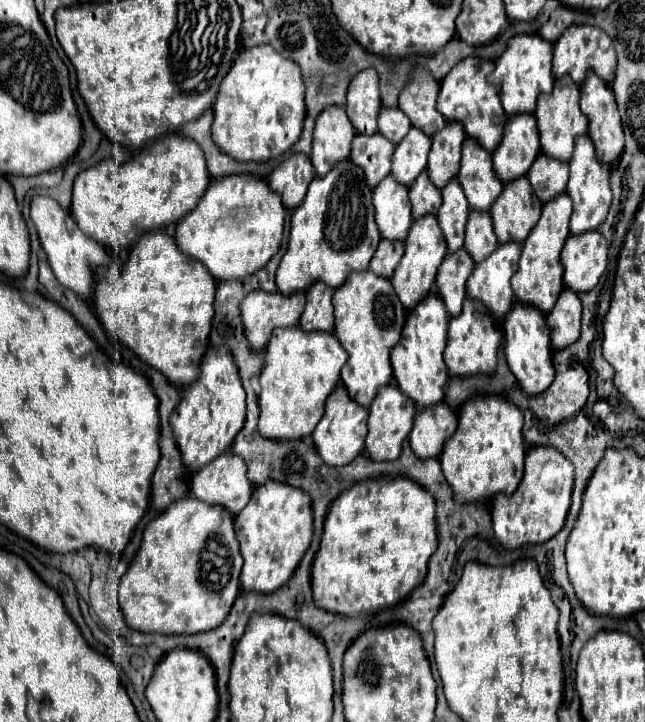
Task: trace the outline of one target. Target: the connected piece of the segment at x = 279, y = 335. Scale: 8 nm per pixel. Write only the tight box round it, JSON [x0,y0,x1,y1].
[258,327,348,439]

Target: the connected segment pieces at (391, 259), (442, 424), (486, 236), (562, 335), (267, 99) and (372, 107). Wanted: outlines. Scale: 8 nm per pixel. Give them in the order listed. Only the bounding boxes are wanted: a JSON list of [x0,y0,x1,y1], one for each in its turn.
[[370,239,404,277],[410,401,458,459],[464,211,498,263],[546,289,582,349],[212,45,306,161],[346,69,382,135]]

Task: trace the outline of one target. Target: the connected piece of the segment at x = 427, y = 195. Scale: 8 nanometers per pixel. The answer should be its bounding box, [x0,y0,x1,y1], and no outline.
[410,171,442,219]

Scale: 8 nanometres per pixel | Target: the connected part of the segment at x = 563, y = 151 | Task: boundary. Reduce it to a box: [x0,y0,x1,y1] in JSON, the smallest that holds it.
[534,75,588,161]

